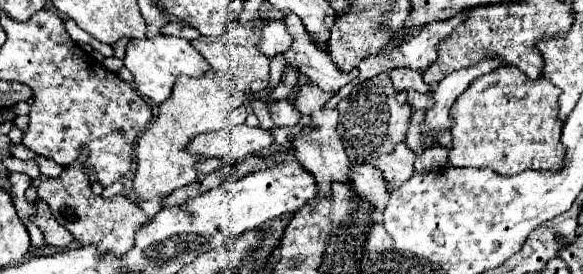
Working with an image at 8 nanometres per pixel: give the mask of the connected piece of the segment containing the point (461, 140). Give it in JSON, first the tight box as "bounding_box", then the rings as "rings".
{"bounding_box":[450,66,564,176],"rings":[[[500,66],[494,72],[476,78],[468,90],[454,102],[452,106],[452,150],[450,150],[450,164],[464,168],[490,168],[502,176],[516,176],[524,170],[548,170],[558,172],[564,160],[564,146],[560,144],[560,130],[562,122],[556,118],[560,90],[552,86],[548,80],[530,80],[524,72],[516,66]]]}

